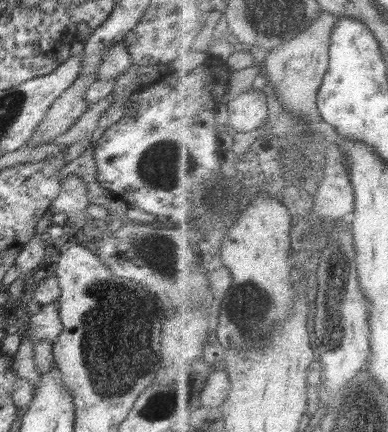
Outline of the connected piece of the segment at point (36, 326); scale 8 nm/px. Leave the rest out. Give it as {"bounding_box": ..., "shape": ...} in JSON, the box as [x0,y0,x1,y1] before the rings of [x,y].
{"bounding_box":[29,304,62,345],"shape":[[[57,304],[42,305],[41,309],[30,317],[29,335],[34,345],[41,340],[53,343],[62,329]]]}

